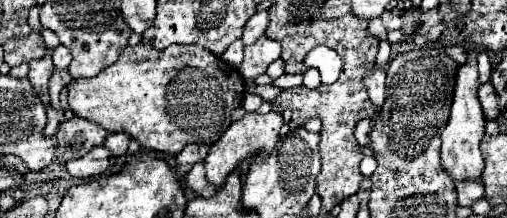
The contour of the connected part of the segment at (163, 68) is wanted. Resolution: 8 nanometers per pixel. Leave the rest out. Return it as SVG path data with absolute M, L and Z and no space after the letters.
M138 43L136 47L130 47L126 45L118 57L116 63L104 67L96 77L82 77L82 79L74 79L70 85L68 85L68 107L74 111L74 115L82 117L82 119L88 119L88 121L94 121L98 125L102 125L106 131L110 133L116 133L116 131L124 131L128 133L130 137L134 137L142 147L146 149L154 149L154 151L164 151L164 153L170 153L170 155L178 155L182 151L184 145L188 143L204 143L204 145L212 145L214 141L218 141L218 137L222 137L224 129L232 123L230 119L230 111L234 107L238 107L242 103L242 97L244 97L244 79L240 77L240 73L236 69L228 69L226 61L222 61L218 55L210 53L208 49L202 49L202 47L194 47L194 45L170 45L166 47L164 51L156 51L152 49L150 45L142 45Z

